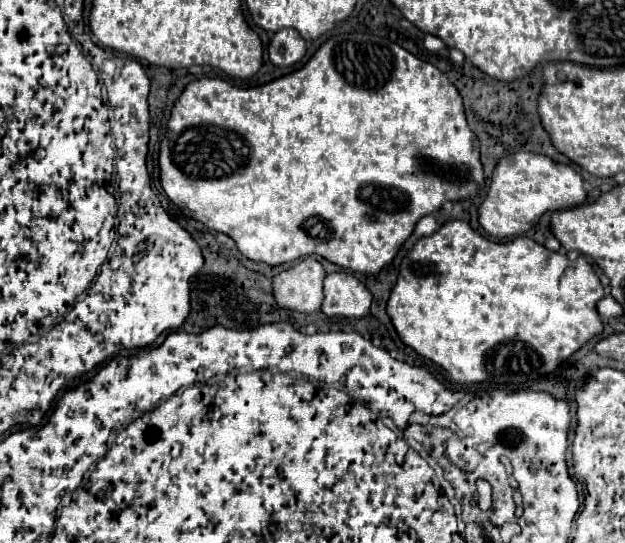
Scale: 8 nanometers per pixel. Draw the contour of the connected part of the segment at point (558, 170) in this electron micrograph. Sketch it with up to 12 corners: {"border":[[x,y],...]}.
{"border":[[503,155],[477,209],[495,237],[585,201],[573,167]]}

